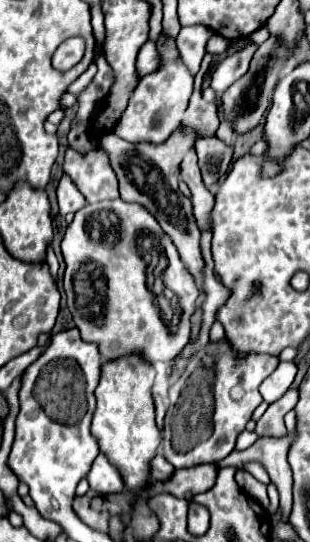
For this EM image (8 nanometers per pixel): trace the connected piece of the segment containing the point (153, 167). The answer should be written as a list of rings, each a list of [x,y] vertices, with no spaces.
[[[177,129],[165,143],[159,143],[159,145],[155,145],[155,143],[127,143],[119,135],[115,135],[115,131],[105,131],[97,139],[99,149],[107,155],[109,165],[117,175],[121,199],[127,201],[127,203],[141,203],[143,207],[147,207],[147,211],[157,219],[161,229],[175,243],[175,247],[179,251],[179,257],[185,263],[187,271],[195,277],[195,283],[201,291],[201,297],[197,299],[197,309],[191,315],[191,343],[197,341],[199,331],[201,331],[201,313],[203,313],[201,305],[203,305],[203,299],[205,299],[201,277],[203,277],[205,261],[203,261],[201,245],[199,245],[201,229],[195,221],[191,199],[187,199],[179,191],[177,179],[179,179],[179,163],[181,163],[185,151],[195,145],[197,137],[199,135],[193,129]]]

